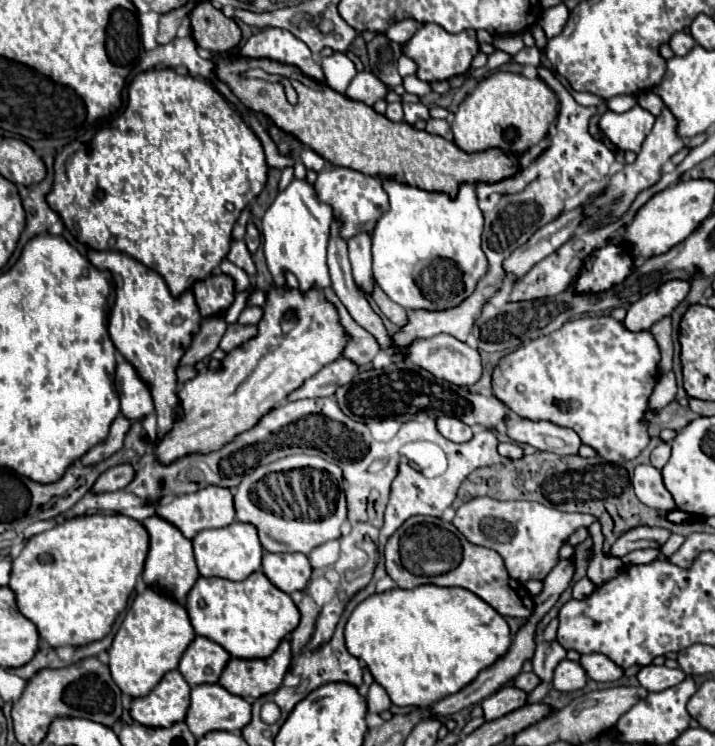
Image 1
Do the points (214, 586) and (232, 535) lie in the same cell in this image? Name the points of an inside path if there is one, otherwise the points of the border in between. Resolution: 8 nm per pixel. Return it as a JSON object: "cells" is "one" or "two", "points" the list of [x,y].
{"cells":"two","points":[[201,576],[207,578],[221,577],[222,579],[228,579],[228,581],[238,582],[244,581],[244,579],[247,579],[252,573],[261,570]]}

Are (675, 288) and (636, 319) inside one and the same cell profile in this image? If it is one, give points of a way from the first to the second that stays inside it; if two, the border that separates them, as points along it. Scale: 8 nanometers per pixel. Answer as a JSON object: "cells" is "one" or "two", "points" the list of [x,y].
{"cells":"one","points":[[649,316]]}

